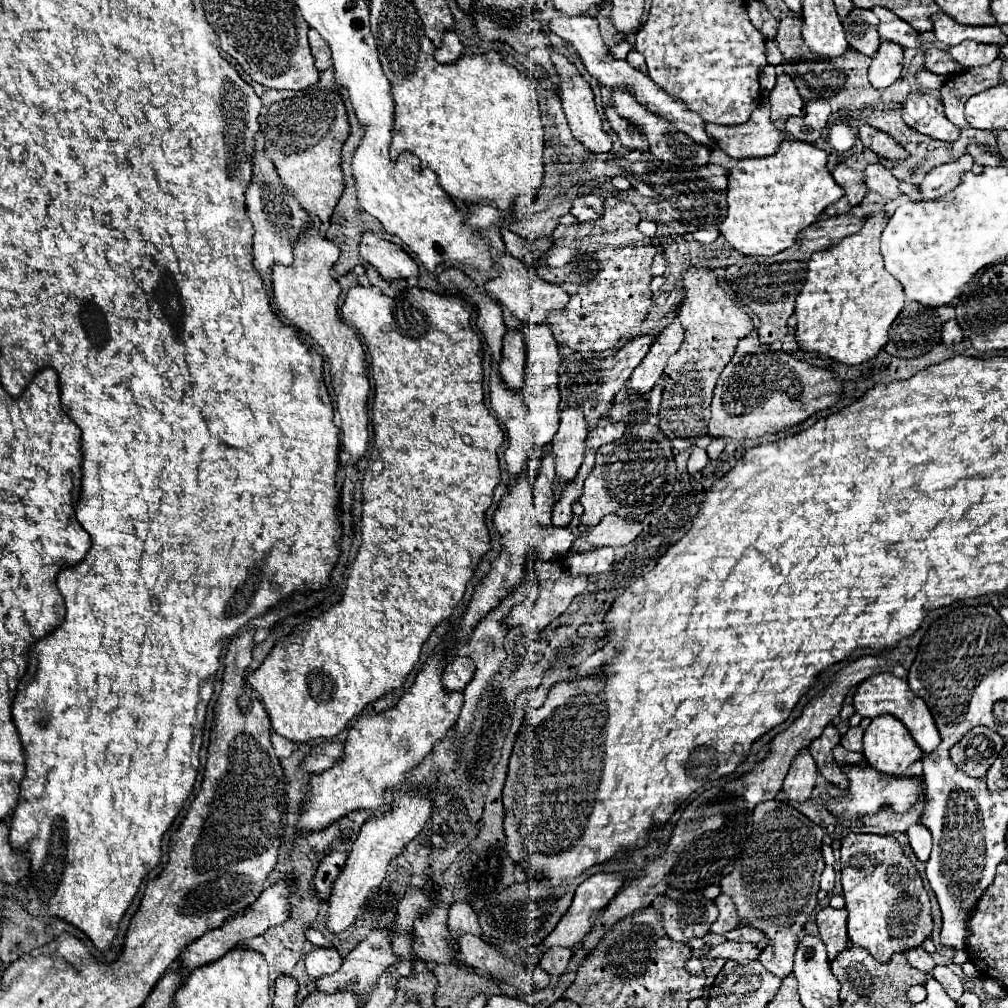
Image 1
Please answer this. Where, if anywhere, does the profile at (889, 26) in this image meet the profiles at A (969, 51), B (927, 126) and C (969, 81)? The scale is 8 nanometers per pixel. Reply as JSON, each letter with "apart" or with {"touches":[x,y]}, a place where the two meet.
{"A":"apart","B":"apart","C":"apart"}

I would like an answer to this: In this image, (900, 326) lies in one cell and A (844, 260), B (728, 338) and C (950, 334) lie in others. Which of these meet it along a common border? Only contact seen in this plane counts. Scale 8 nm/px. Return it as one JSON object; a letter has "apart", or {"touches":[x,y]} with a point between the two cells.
{"A":{"touches":[892,324]},"B":"apart","C":{"touches":[941,333]}}

